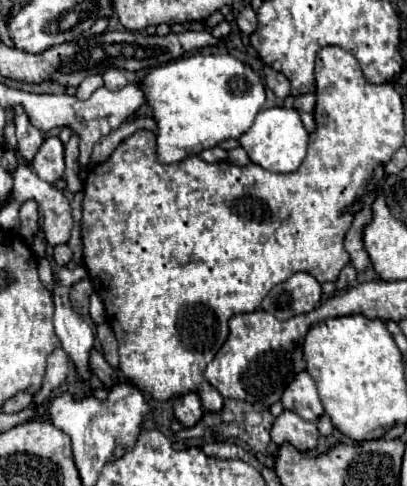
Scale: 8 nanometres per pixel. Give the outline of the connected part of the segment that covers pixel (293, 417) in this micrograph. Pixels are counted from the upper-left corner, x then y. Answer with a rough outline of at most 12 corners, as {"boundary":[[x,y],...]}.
{"boundary":[[291,410],[275,420],[271,440],[305,452],[313,450],[319,430]]}

